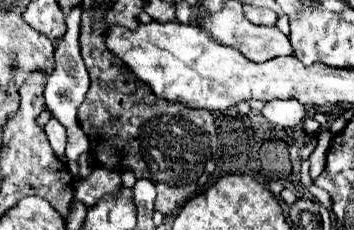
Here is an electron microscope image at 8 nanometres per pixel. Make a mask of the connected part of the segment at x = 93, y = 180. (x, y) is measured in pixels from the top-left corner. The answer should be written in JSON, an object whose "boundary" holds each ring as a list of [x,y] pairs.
{"boundary":[[[94,168],[88,178],[82,178],[76,184],[74,198],[86,208],[92,208],[104,194],[118,194],[122,180],[118,172],[108,172],[106,168]]]}

